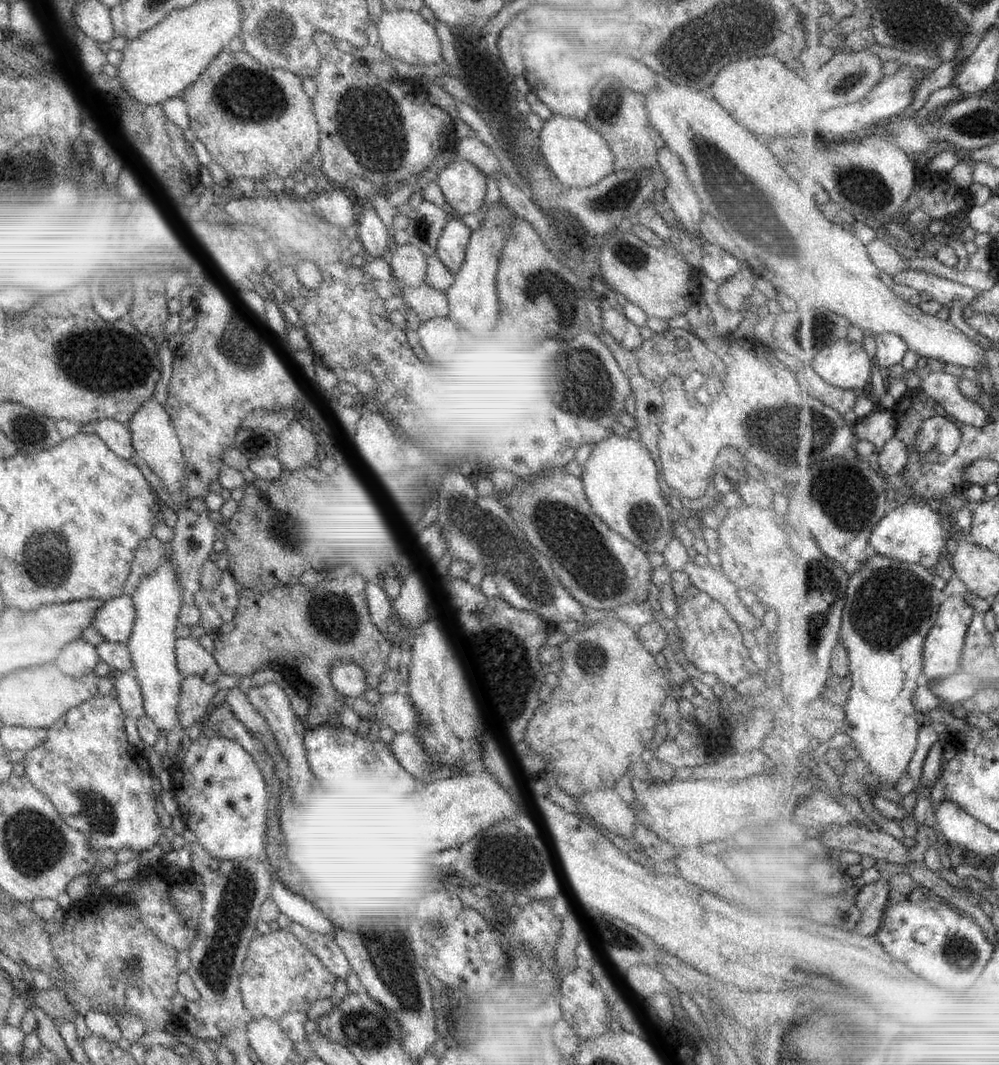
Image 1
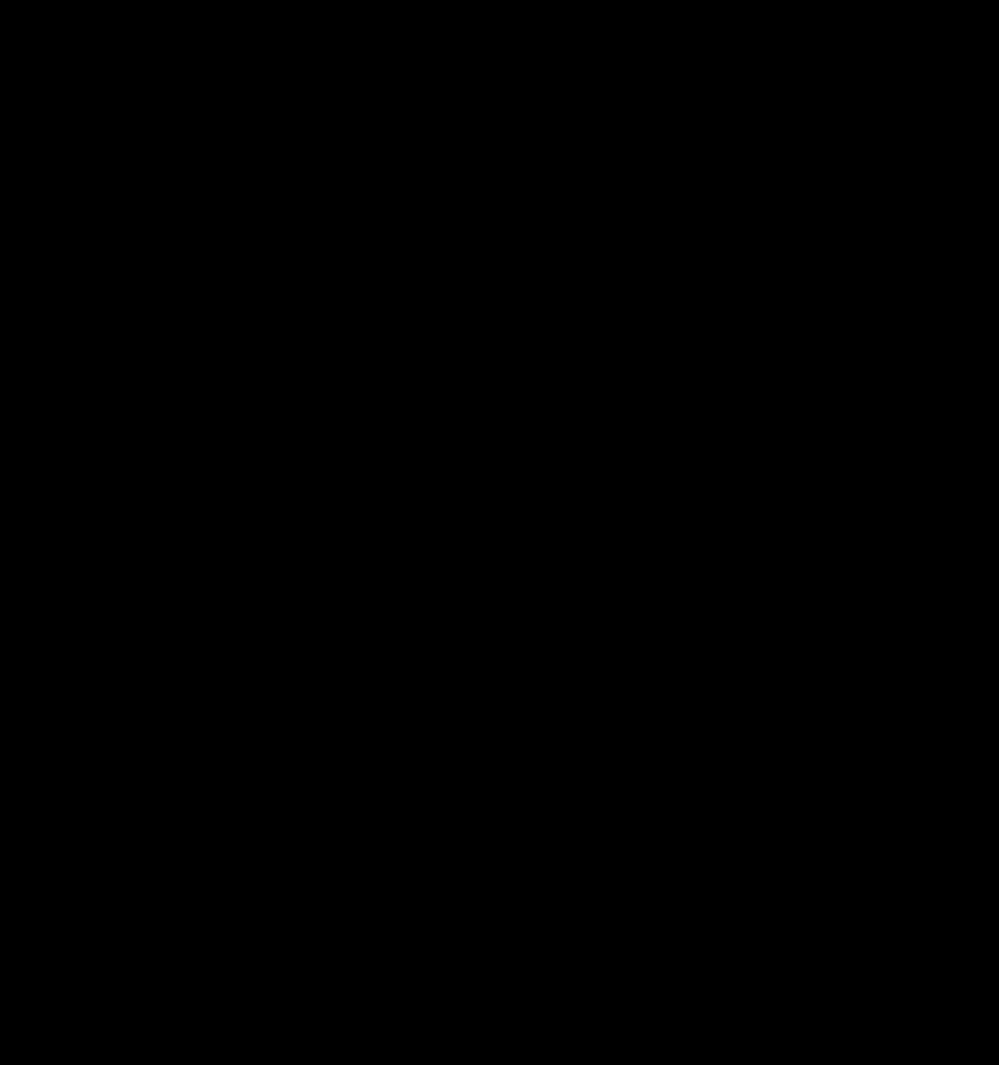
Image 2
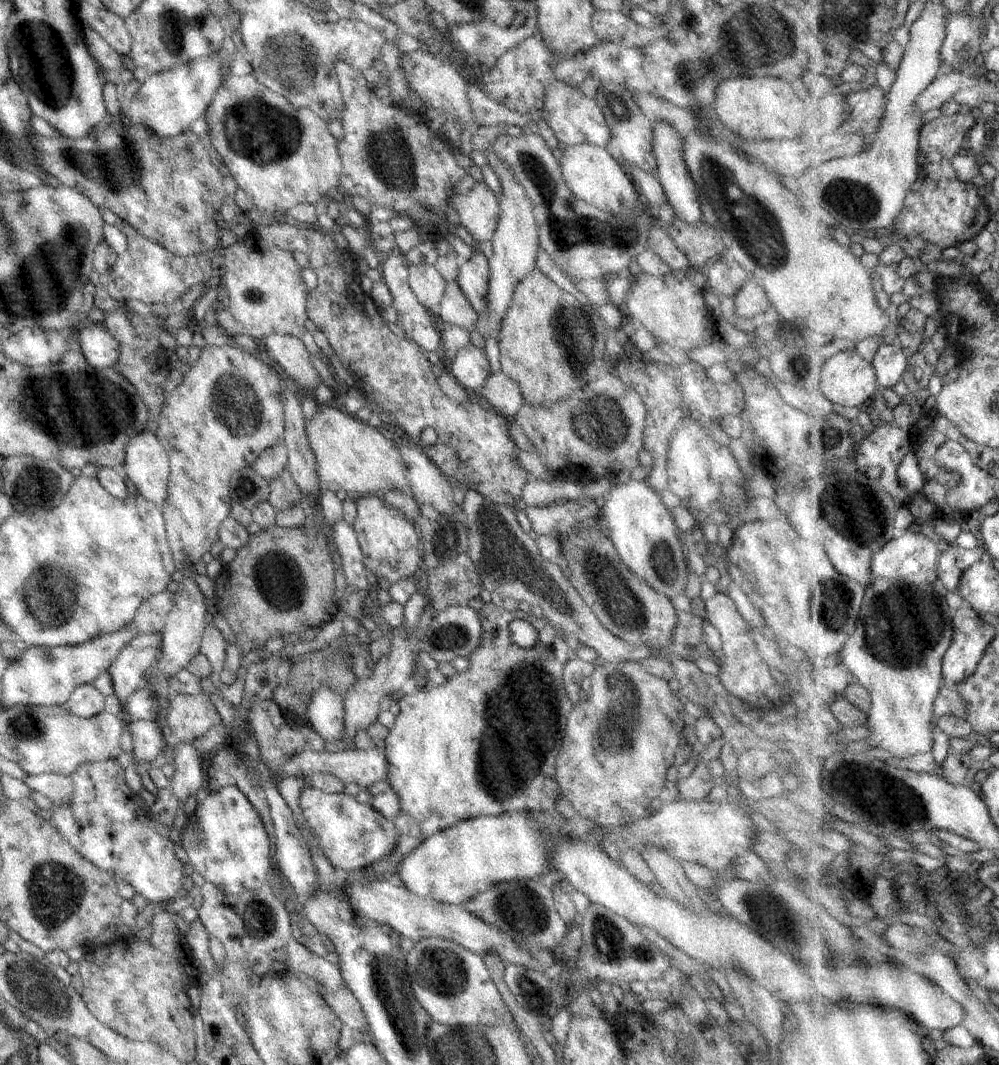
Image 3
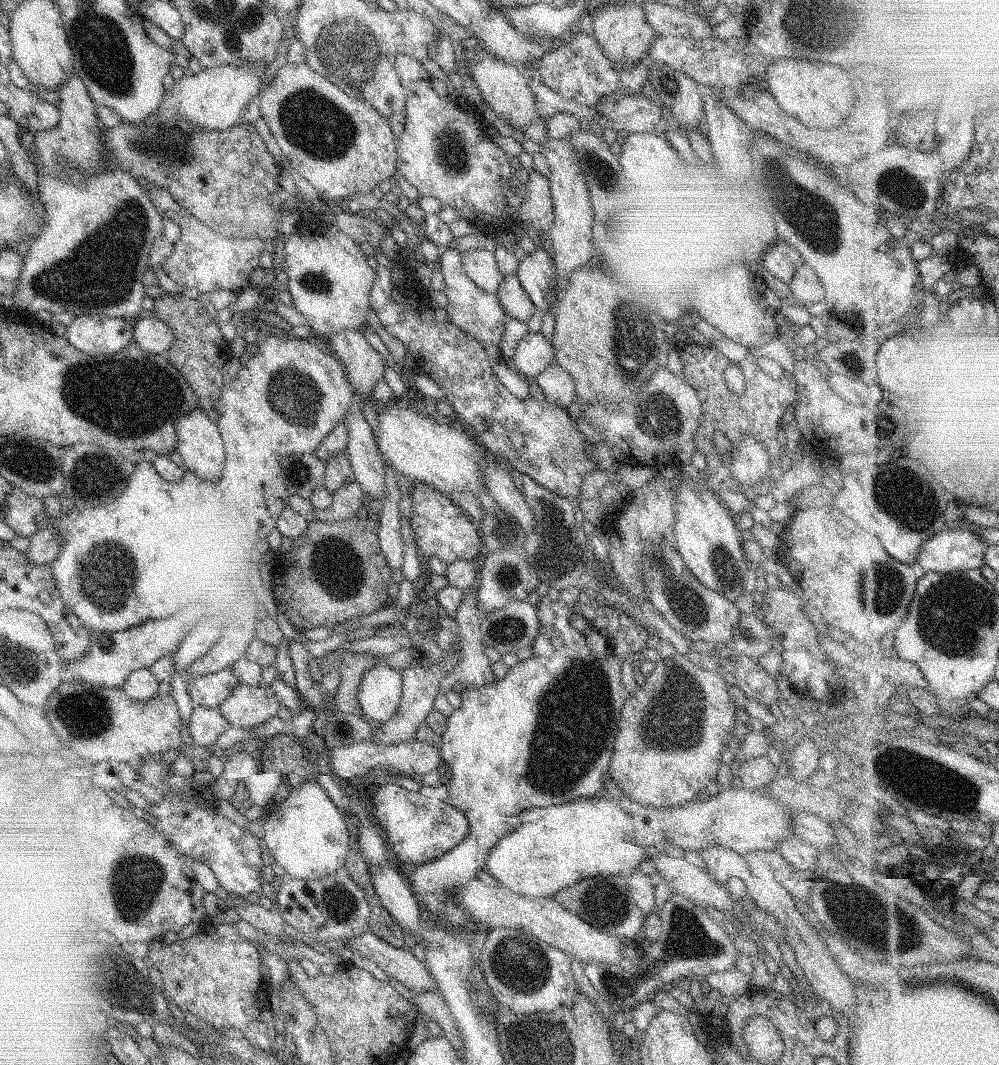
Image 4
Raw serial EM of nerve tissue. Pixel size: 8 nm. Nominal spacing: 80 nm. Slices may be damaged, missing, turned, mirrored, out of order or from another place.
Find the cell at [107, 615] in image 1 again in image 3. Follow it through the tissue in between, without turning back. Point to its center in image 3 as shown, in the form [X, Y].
[126, 672]

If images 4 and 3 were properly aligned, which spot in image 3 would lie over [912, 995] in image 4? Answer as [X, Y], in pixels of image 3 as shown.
[835, 1002]

